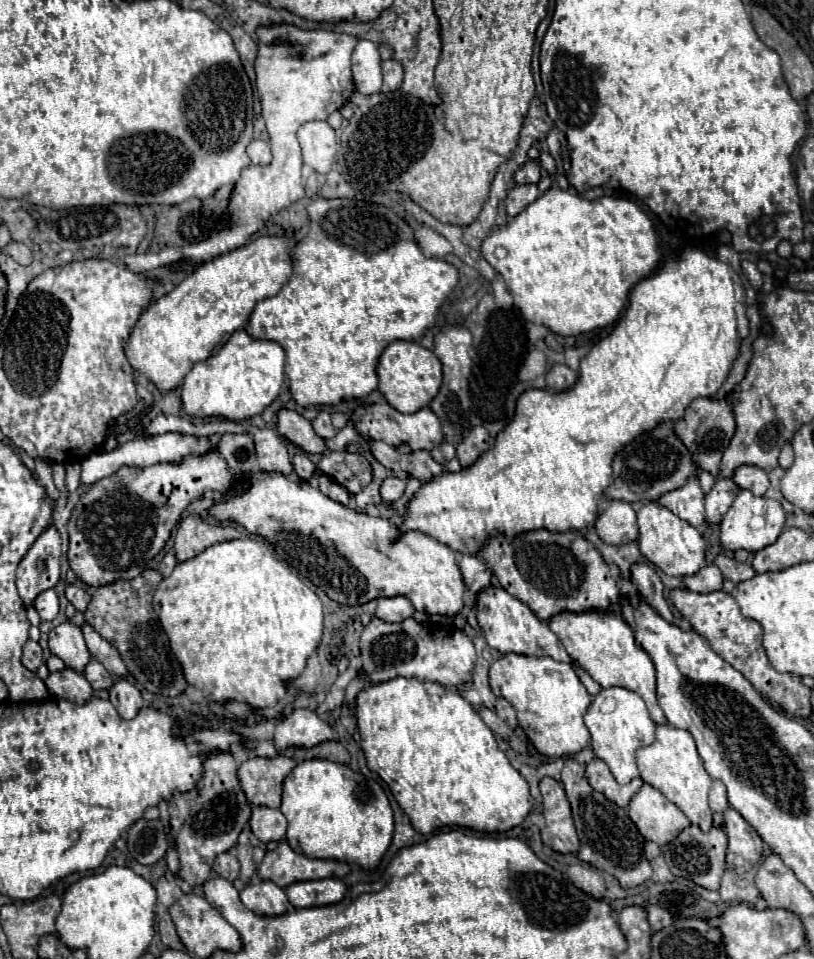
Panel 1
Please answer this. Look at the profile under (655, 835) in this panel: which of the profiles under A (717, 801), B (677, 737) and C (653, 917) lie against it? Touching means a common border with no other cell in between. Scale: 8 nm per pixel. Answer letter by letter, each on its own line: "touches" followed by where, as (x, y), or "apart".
A: apart
B: touches (670, 801)
C: apart

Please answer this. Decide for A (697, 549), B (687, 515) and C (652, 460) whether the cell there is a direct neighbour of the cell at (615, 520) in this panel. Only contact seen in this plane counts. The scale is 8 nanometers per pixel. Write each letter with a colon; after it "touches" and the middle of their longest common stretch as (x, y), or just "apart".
A: touches (637, 526)
B: apart
C: touches (619, 500)

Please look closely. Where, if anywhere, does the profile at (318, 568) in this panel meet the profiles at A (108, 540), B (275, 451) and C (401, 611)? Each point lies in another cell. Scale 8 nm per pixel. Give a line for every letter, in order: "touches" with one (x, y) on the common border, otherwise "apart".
A: touches (246, 489)
B: touches (272, 472)
C: touches (404, 596)

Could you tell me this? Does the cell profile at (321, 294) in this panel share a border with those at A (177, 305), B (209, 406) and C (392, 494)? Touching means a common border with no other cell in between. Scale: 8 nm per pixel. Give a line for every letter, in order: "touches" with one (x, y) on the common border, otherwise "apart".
A: touches (280, 287)
B: touches (278, 344)
C: apart

